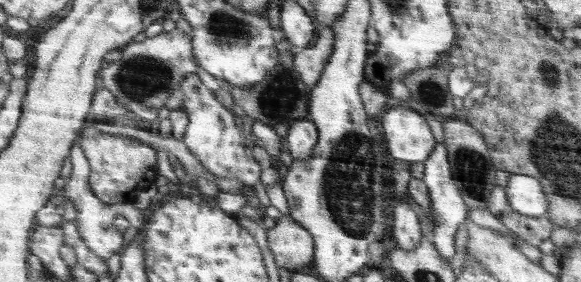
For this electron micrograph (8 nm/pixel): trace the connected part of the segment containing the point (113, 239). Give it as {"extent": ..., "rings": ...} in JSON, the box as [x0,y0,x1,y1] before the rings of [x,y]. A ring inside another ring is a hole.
{"extent":[60,142,139,260],"rings":[[[80,142],[75,143],[71,154],[71,160],[74,166],[74,173],[70,181],[66,183],[60,195],[65,195],[69,198],[76,207],[78,211],[76,221],[79,223],[79,232],[83,240],[89,245],[89,248],[92,248],[92,251],[102,256],[104,260],[109,260],[111,256],[115,256],[117,253],[121,254],[128,245],[123,233],[115,226],[114,222],[116,218],[120,214],[123,214],[123,212],[135,210],[135,208],[139,206],[136,206],[135,203],[111,206],[111,204],[106,203],[96,195],[90,183],[90,176],[93,172],[92,164],[90,163],[85,149],[80,145]]]}

